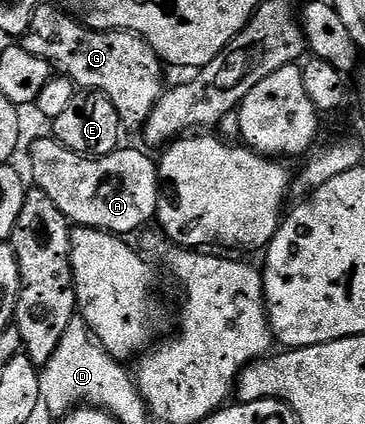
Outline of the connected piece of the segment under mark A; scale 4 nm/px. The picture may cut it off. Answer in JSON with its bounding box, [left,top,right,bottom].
[29,137,159,237]

